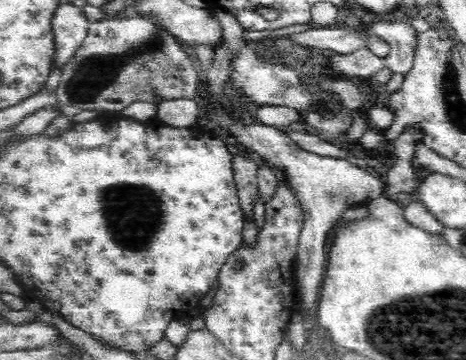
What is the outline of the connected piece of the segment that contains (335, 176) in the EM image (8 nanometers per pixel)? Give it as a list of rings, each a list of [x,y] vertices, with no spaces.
[[[207,109],[201,111],[199,126],[213,131],[220,126],[224,130],[228,128],[230,133],[237,138],[246,150],[259,154],[265,161],[266,166],[272,170],[280,170],[283,180],[281,181],[292,191],[297,201],[298,209],[302,215],[302,228],[298,236],[297,258],[296,258],[296,279],[301,294],[302,305],[310,312],[315,311],[318,292],[326,271],[326,252],[324,242],[328,230],[335,224],[340,216],[347,210],[360,206],[367,206],[372,200],[384,197],[383,193],[387,188],[386,181],[376,178],[368,170],[360,168],[354,162],[348,162],[344,158],[329,158],[328,156],[317,156],[302,150],[292,141],[284,127],[268,127],[262,124],[253,124],[248,127],[235,123],[227,114],[216,109],[215,117],[207,116]]]

